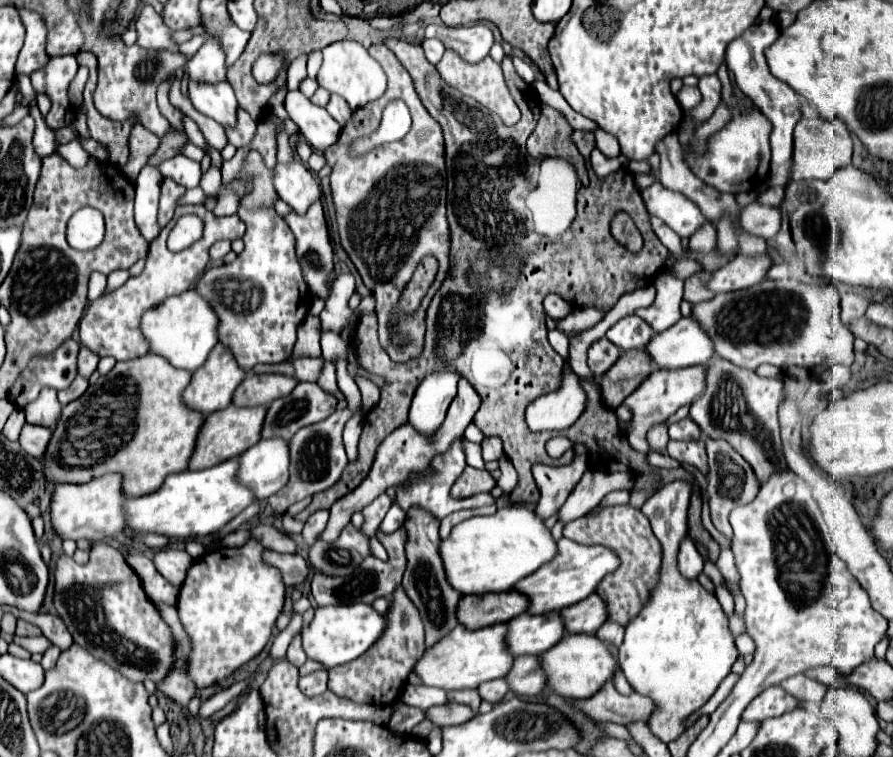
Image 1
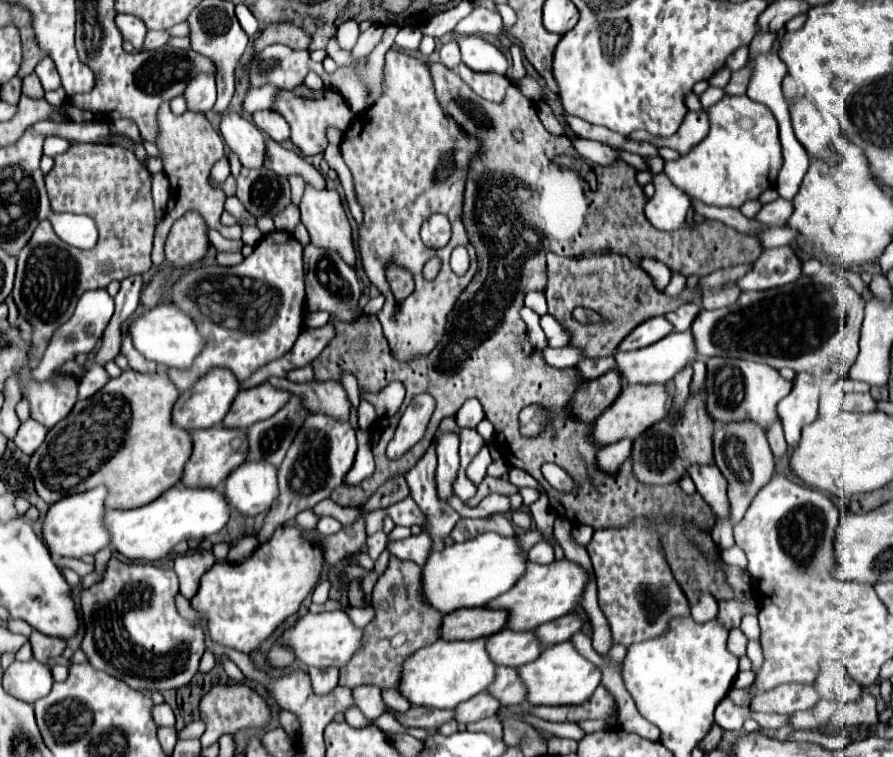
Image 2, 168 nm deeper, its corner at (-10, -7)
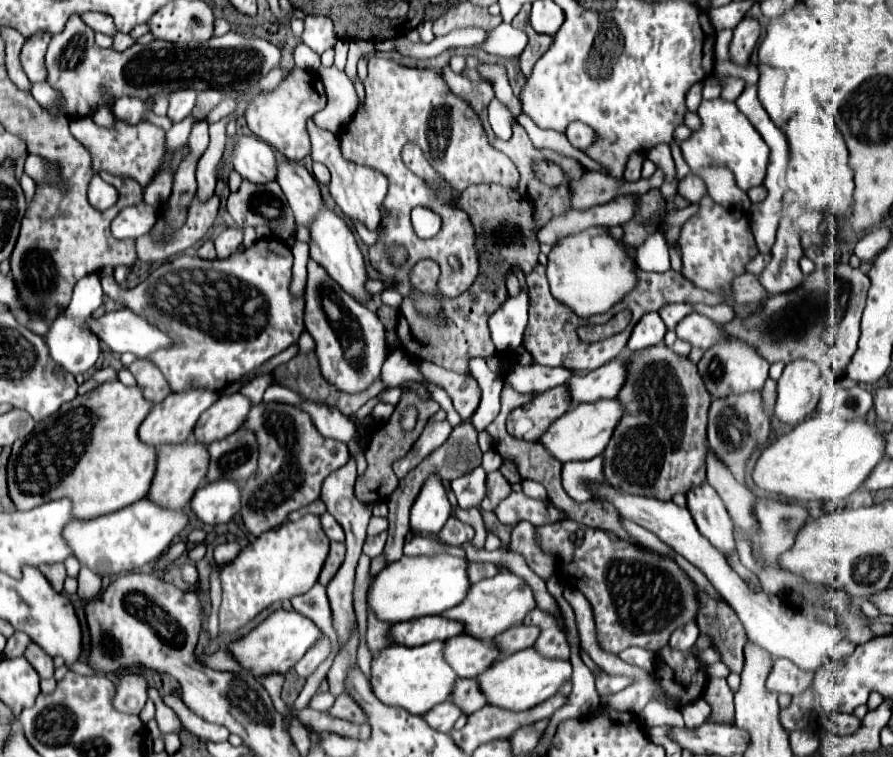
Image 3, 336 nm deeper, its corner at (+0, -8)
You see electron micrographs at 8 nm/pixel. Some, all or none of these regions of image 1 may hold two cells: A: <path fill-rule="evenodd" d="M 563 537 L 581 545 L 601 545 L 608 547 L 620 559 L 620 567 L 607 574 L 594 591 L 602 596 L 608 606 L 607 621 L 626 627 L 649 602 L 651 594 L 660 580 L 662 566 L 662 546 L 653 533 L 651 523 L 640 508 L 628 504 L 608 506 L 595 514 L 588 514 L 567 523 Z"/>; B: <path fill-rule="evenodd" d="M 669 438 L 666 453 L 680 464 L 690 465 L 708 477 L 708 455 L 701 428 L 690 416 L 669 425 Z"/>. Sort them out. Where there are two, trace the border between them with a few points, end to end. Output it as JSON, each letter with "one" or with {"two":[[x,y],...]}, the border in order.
{"A":"one","B":{"two":[[702,437],[694,441],[671,440]]}}

